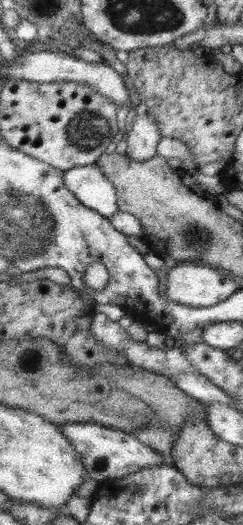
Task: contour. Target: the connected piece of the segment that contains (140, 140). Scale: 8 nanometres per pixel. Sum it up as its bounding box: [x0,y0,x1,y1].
[126,113,163,162]

